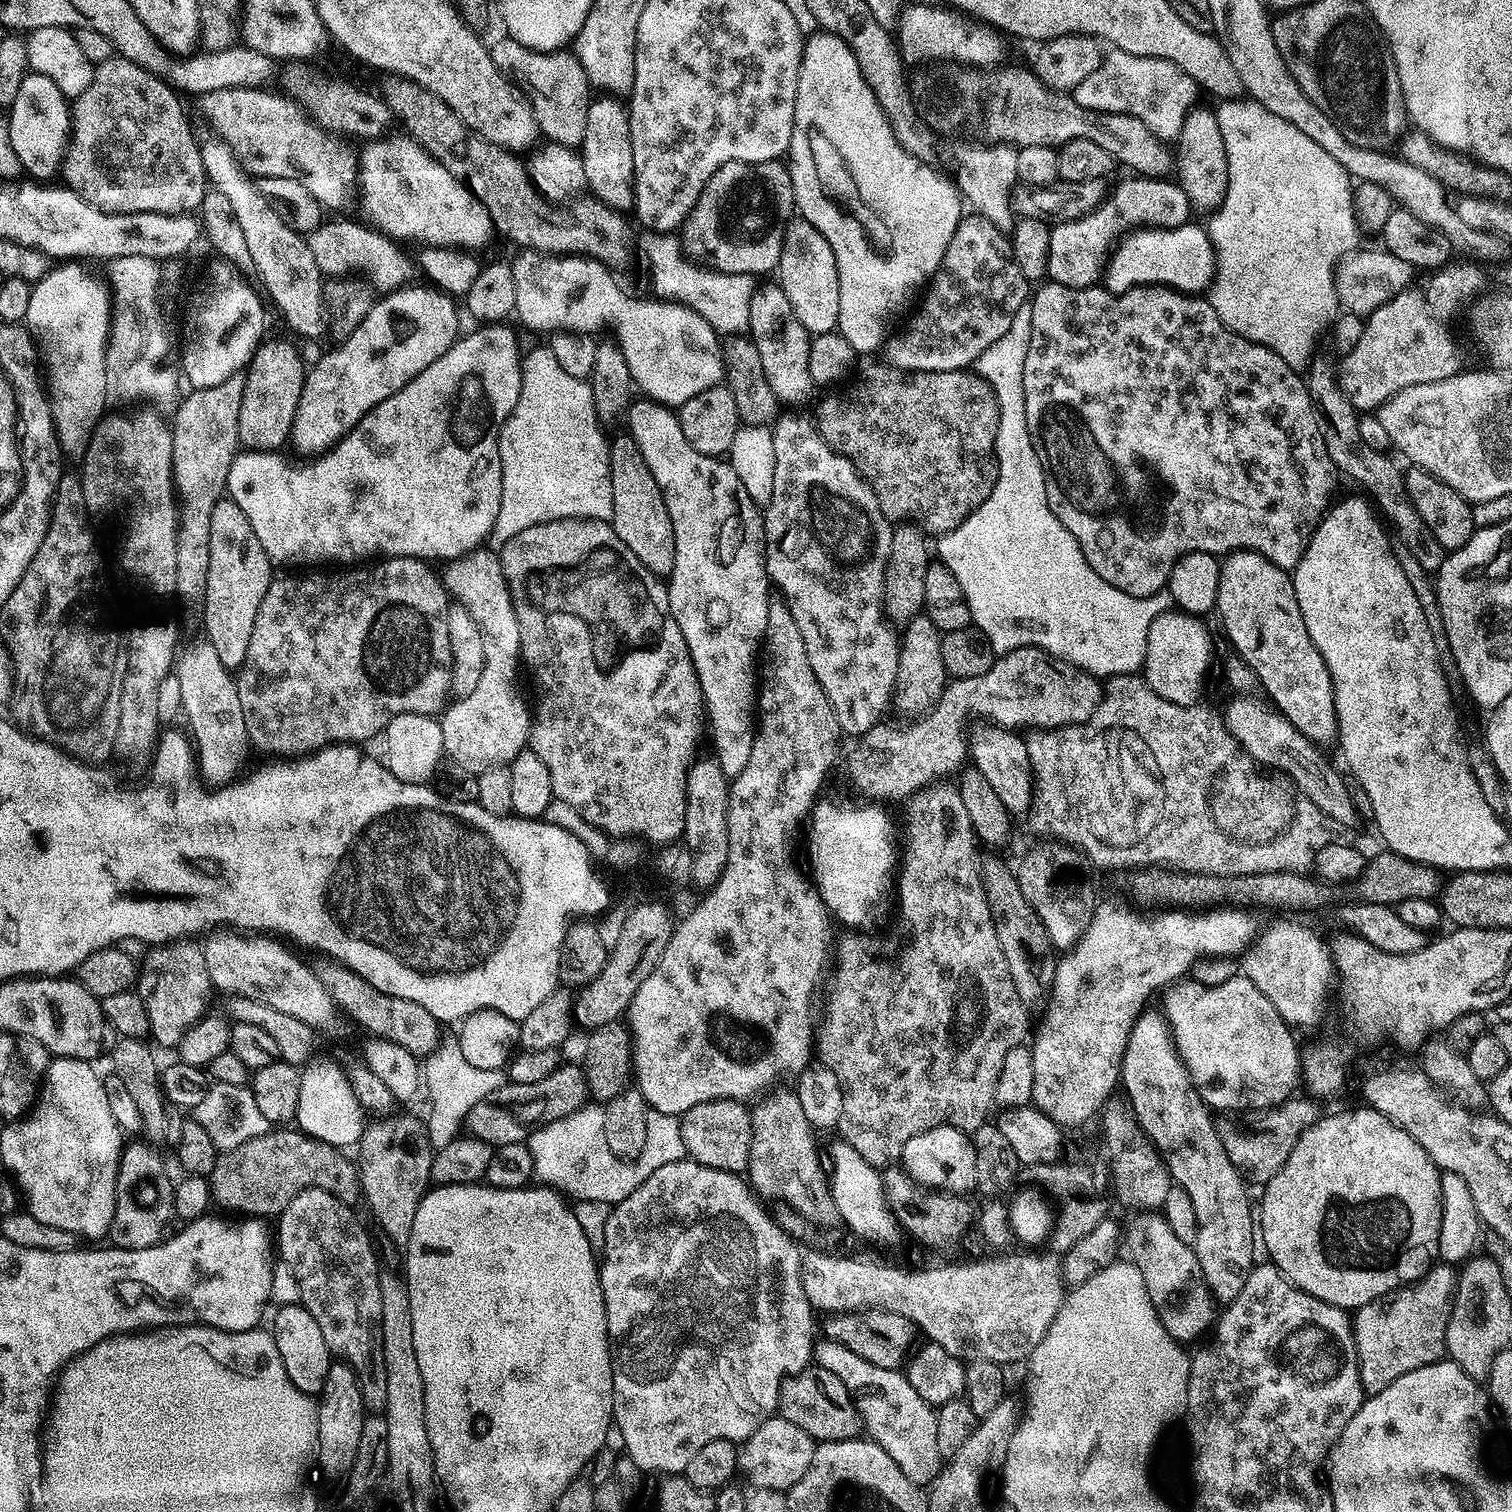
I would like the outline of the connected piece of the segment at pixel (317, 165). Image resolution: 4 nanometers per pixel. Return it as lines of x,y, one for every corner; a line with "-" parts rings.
263,87
259,88
226,88
224,90
214,90
213,92
203,93
199,97
200,100
200,108
204,111
204,116
208,119
208,124
213,128
215,135
219,137
219,139
223,140
224,143
228,144
230,150
233,154
239,158
241,164
244,165
245,169
253,177
263,178
265,176
281,176
282,178
298,178
302,182
302,186
306,186
306,190
310,190
310,194
314,194
314,198
318,198
318,202
328,210
331,208
336,208
340,203
343,202
348,188
353,187
354,177
358,172
358,160
354,155
352,156
352,152
347,148
346,145
343,144
343,139
337,138
335,135
329,134
325,129
321,128
319,123
297,101
289,98
287,95
281,94
279,91
276,92
264,92

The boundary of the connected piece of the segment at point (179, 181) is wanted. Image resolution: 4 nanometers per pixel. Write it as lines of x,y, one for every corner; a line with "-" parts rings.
119,54
111,55
110,58
97,63
93,69
90,84
78,97
73,99
70,106
70,135
58,167
59,175
61,177
64,175
63,183
67,187
73,188
83,200
90,202
96,208
101,208
104,212
117,212
118,214
153,212
154,214
174,214
175,216
195,213
199,209
206,191
204,163
200,153
201,141
196,140
195,134
192,133
192,128
188,125
188,116
184,113
179,98
181,99
179,93
167,81
158,79
156,75
150,74

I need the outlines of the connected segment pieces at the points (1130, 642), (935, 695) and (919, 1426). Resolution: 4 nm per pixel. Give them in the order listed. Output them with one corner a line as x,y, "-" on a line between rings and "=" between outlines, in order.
1025,302
1022,306
1018,306
1018,314
1014,314
1014,322
1010,322
1010,330
1006,330
1006,334
1002,334
1002,338
998,338
998,342
994,342
994,346
986,346
986,350
982,350
982,354
976,359
974,365
976,375
981,376
992,387
998,402
998,434
996,435
995,450
998,465
996,485
992,493
986,498
986,502
982,502
982,506
975,508
954,530
943,533
937,539
940,541
934,544
934,552
935,555
936,552
940,555
937,556
939,563
945,564
954,574
954,578
958,578
958,586
962,586
962,594
970,606
972,624
983,632
984,637
990,642
993,652
1003,654
1019,648
1041,648
1042,651
1049,652
1050,655
1058,657
1059,660
1065,660
1068,664
1073,664
1074,667
1081,668
1083,672
1089,672
1090,675
1097,678
1131,676
1143,669
1146,658
1146,642
1150,634
1150,622
1154,622
1156,616
1160,616
1161,613
1169,611
1173,607
1172,596
1166,590
1156,592
1153,596
1131,596
1114,586
1110,586
1110,582
1102,579
1090,566
1090,562
1086,562
1074,534
1070,534
1070,530
1066,530
1066,526
1062,526
1062,522
1058,522
1058,518
1050,510
1046,498
1046,478
1042,470
1042,462
1034,450
1034,442
1030,438
1030,430
1026,426
1026,394
1022,386
1022,366
1026,366
1026,350
1030,342
1031,313
1031,303
=
926,614
916,616
909,624
903,625
902,635
899,637
898,672
890,704
902,715
910,716
908,718
919,718
929,712
946,687
949,674
942,666
941,635
940,629
934,626
934,622
930,622
=
827,1338
815,1341
814,1364
842,1378
842,1386
846,1386
856,1404
863,1431
875,1444
880,1444
882,1450
894,1458
894,1462
898,1462
898,1470
902,1470
910,1482
921,1486
931,1485
942,1467
938,1450
937,1409
922,1400
907,1375
895,1368
874,1366
874,1362
866,1362
866,1358
854,1354
854,1350

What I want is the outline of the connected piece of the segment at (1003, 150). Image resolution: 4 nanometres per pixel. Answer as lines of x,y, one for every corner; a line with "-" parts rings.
985,143
984,148
972,148
960,156
954,183
963,199
972,203
971,211
982,218
990,218
998,230
1011,233
1014,227
1012,190
1018,183
1018,151
1010,144

